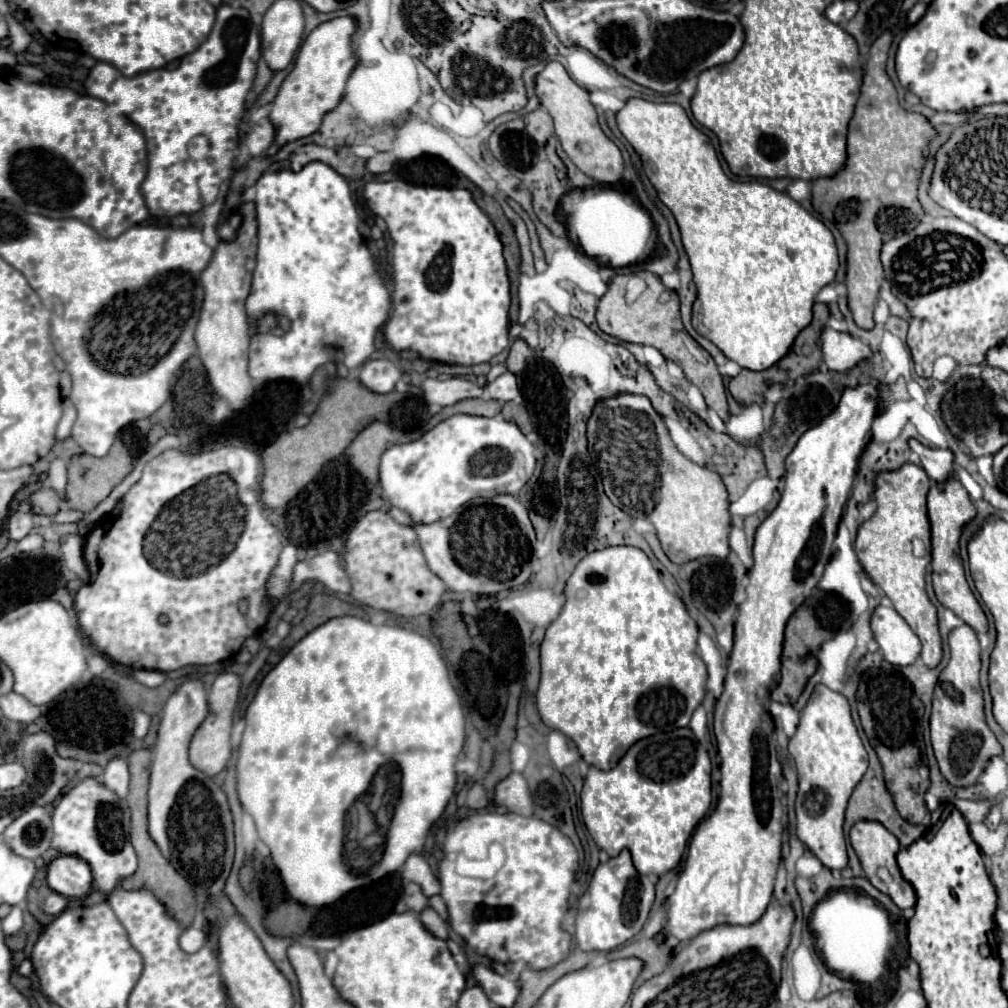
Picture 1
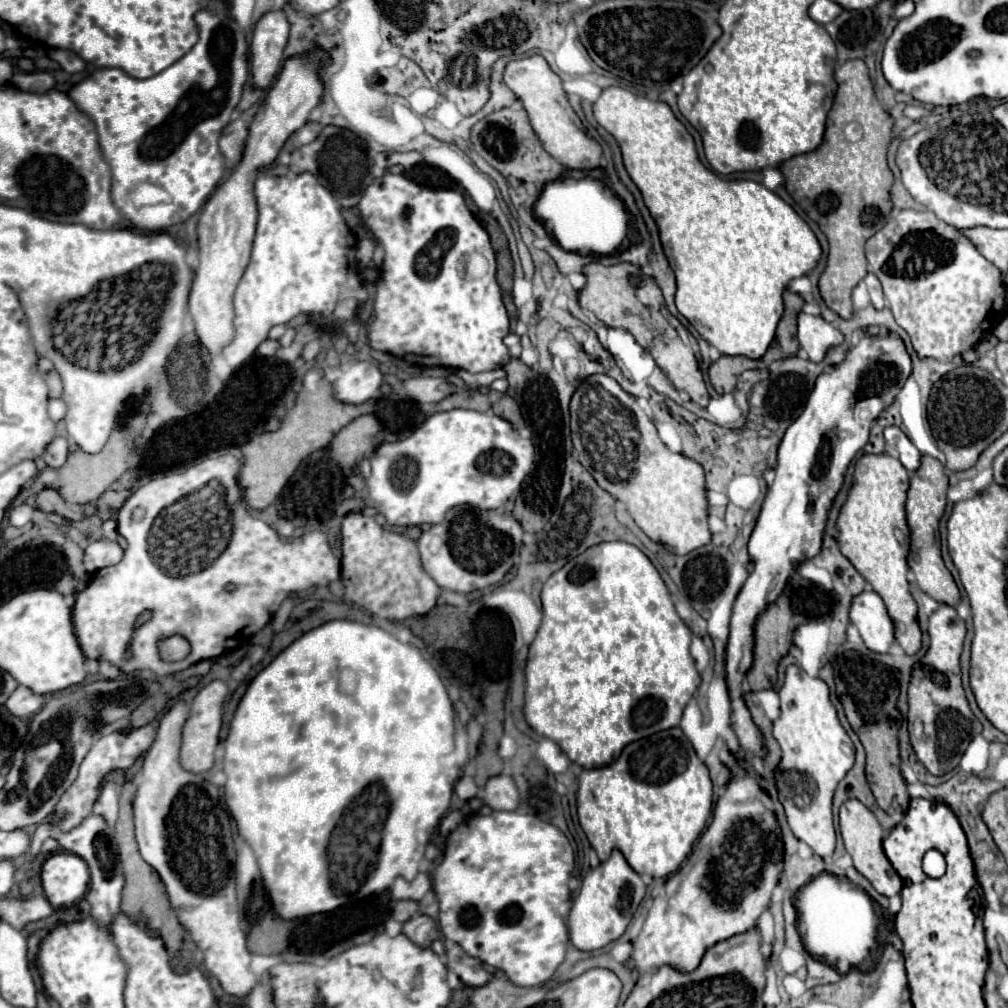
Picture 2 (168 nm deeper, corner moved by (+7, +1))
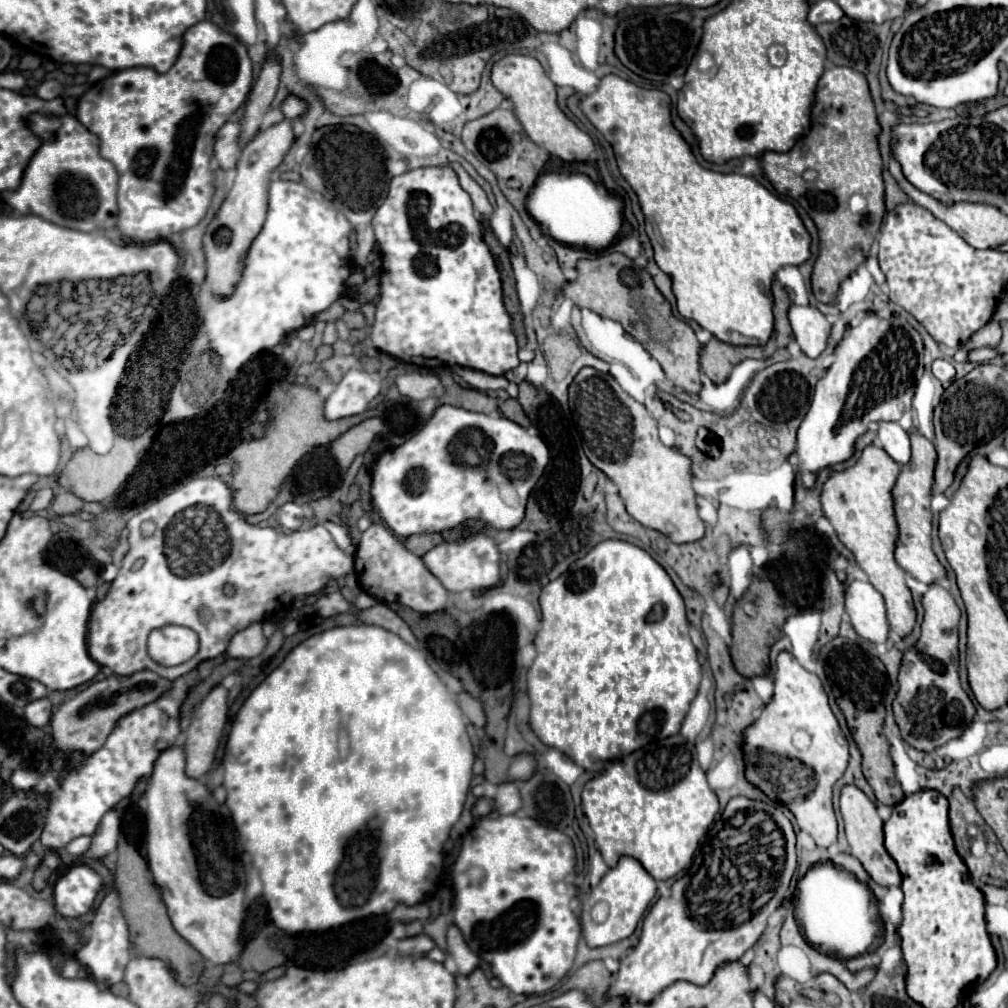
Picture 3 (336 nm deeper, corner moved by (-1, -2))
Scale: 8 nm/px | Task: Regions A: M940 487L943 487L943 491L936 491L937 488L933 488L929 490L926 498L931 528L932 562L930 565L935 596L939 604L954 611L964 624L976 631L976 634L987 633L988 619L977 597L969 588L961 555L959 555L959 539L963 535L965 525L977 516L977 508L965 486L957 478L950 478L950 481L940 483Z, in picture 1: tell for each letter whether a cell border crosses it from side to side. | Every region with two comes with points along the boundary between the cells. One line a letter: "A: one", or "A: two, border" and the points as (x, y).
A: one

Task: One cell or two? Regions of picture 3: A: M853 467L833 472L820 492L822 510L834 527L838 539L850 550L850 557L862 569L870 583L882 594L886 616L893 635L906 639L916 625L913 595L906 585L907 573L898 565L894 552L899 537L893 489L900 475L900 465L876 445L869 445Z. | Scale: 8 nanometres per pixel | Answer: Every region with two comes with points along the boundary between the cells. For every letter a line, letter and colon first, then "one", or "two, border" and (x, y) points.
A: one

